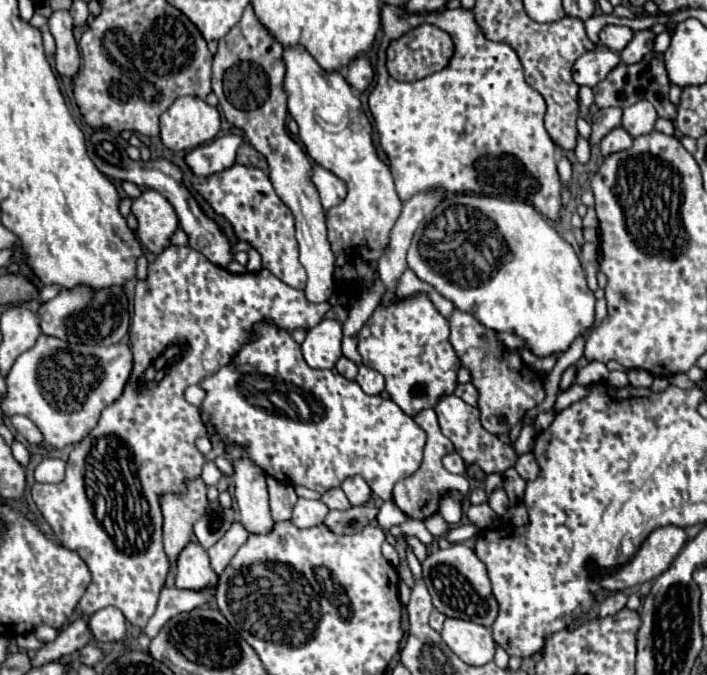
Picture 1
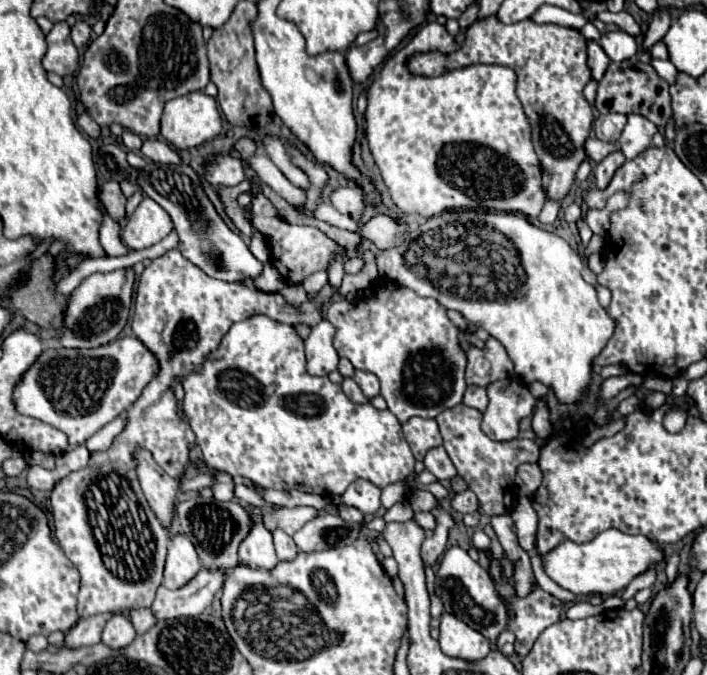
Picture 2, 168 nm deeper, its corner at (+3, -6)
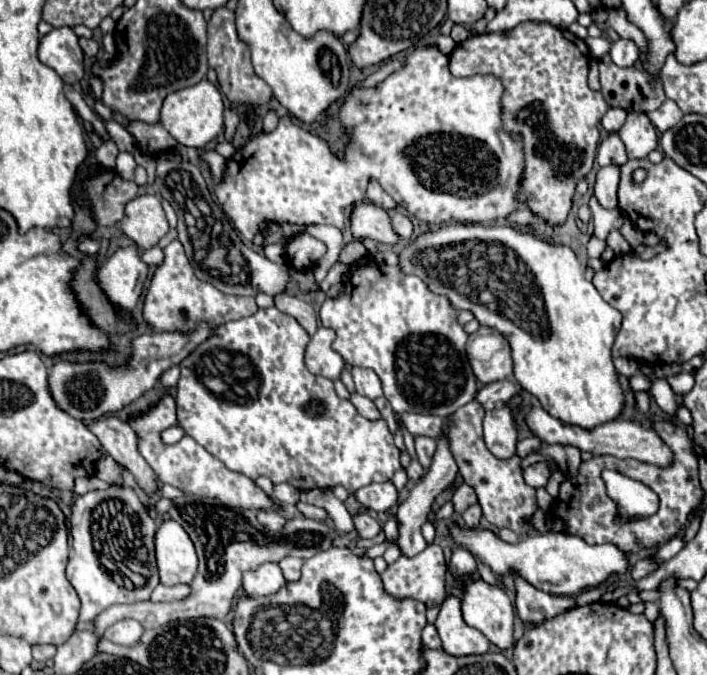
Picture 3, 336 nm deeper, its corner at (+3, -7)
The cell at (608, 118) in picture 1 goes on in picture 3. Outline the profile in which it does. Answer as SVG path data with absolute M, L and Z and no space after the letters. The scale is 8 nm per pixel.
M611 107L605 115L603 115L603 127L607 129L607 131L619 131L619 127L625 123L625 119L627 119L627 113L623 111L623 109L619 109L619 107Z

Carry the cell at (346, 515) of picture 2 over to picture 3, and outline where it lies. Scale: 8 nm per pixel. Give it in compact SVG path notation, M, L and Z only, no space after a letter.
M367 513L355 515L355 517L353 517L353 523L355 523L357 533L359 533L361 539L373 539L373 537L377 537L377 535L381 533L379 523L377 523L373 517L369 517Z

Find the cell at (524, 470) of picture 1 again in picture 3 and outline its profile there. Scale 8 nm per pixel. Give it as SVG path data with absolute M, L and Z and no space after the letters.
M539 461L539 463L535 463L535 465L531 465L531 467L527 467L523 471L525 483L531 485L531 487L535 487L535 489L537 487L545 487L547 481L549 481L549 477L551 477L551 465L547 461Z

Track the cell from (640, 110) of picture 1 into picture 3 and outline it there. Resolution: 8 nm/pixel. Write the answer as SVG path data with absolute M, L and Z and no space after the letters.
M631 113L625 125L619 129L619 137L627 147L629 159L645 159L651 151L659 147L655 127L643 113Z

